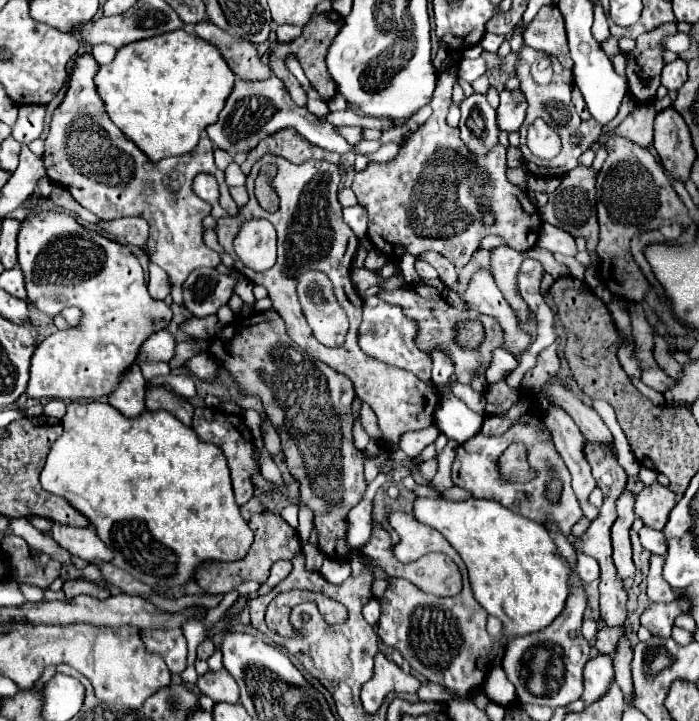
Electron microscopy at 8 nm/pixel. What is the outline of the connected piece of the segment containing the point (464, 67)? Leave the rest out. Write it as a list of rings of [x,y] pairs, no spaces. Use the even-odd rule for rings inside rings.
[[[476,58],[476,60],[460,60],[460,62],[458,62],[458,76],[464,78],[466,82],[474,82],[474,80],[480,78],[484,72],[486,72],[484,58]]]

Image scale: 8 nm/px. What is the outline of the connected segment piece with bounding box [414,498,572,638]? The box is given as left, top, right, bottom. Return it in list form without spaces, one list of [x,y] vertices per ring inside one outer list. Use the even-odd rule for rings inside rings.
[[[416,498],[414,514],[418,522],[438,530],[462,556],[474,598],[490,616],[502,622],[502,637],[544,630],[562,614],[570,596],[568,580],[572,568],[568,560],[558,554],[556,542],[542,524],[498,502],[476,498],[468,498],[466,502]]]

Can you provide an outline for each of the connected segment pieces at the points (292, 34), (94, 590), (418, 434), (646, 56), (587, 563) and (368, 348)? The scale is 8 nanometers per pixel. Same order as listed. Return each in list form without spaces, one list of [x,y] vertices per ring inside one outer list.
[[[282,24],[282,26],[276,26],[276,38],[278,38],[278,44],[292,42],[294,38],[298,38],[298,34],[302,34],[302,28],[298,28],[298,26],[294,26],[294,24]]]
[[[80,579],[66,581],[62,589],[67,599],[78,595],[88,595],[98,598],[99,600],[110,597],[109,592],[100,590],[95,584]]]
[[[428,426],[424,430],[416,430],[416,432],[406,432],[402,438],[400,438],[400,448],[410,456],[410,458],[416,458],[420,456],[420,452],[432,444],[436,438],[438,438],[440,430],[436,426]]]
[[[664,24],[660,26],[660,30],[646,34],[646,38],[642,38],[644,44],[638,44],[628,54],[628,66],[626,66],[628,86],[638,102],[648,102],[654,98],[660,82],[660,72],[664,66],[662,38],[674,32],[676,32],[676,24]]]
[[[586,554],[576,556],[576,572],[578,572],[582,582],[592,582],[592,580],[600,578],[598,562],[592,556],[586,556]]]
[[[374,296],[364,300],[364,320],[360,324],[360,334],[358,334],[358,344],[360,348],[372,356],[372,358],[380,358],[382,362],[394,364],[398,368],[410,370],[412,374],[416,374],[418,378],[424,378],[426,382],[430,380],[430,370],[432,370],[432,358],[428,354],[422,354],[416,346],[414,346],[414,324],[410,322],[410,318],[406,318],[400,310],[400,306],[390,306]]]

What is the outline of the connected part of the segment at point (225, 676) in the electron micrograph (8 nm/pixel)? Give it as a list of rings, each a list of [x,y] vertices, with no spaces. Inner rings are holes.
[[[224,668],[218,672],[208,672],[206,676],[198,678],[196,686],[200,694],[212,698],[214,702],[238,702],[240,700],[238,684],[230,676],[230,672]]]

